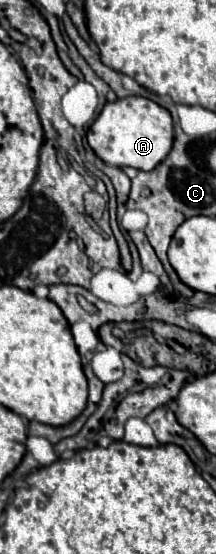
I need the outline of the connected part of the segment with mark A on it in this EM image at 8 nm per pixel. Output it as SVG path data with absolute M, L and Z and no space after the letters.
M128 96L116 102L108 102L100 116L90 126L86 140L90 148L96 152L100 160L118 168L138 168L138 170L152 170L166 154L170 152L174 140L172 116L166 108L158 106L156 102L140 96Z

